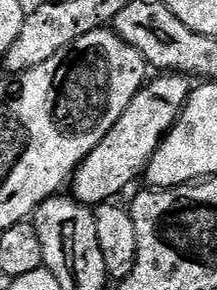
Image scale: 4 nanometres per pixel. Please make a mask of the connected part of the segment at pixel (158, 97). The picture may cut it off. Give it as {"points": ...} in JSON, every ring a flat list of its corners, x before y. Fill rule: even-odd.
{"points":[[161,74,158,80,150,79,141,91,131,98,131,106,123,110,119,122,87,154,87,158,74,172,71,181,71,195,80,204,96,206,108,204,118,199,127,186,137,184,142,179,149,159,163,142,166,134,173,129,179,114,184,110,191,91,190,77,184,74]]}

